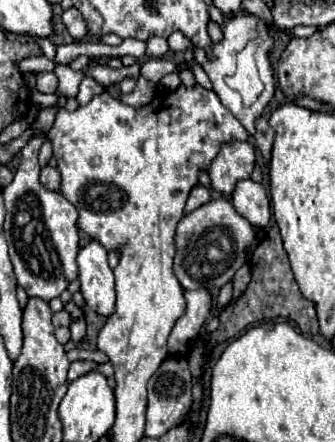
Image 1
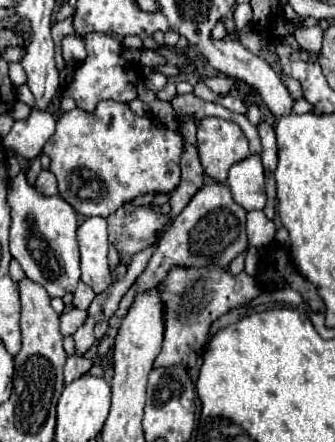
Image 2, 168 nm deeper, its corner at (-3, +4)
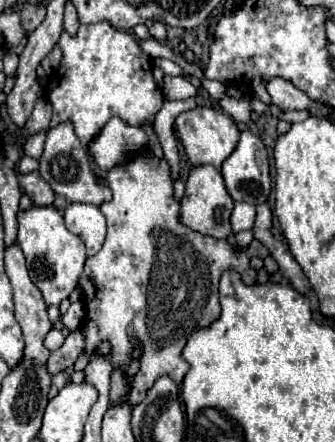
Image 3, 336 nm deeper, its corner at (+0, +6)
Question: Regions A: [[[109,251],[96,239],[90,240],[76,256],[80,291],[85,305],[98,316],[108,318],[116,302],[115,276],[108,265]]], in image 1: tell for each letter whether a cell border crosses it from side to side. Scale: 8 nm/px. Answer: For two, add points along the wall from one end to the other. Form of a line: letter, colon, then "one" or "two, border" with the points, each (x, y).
A: one

